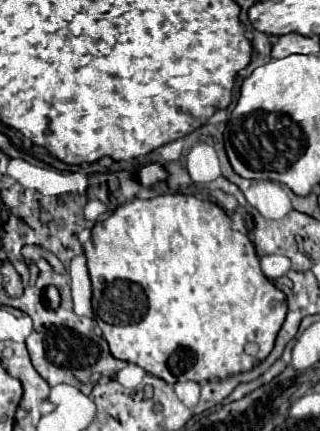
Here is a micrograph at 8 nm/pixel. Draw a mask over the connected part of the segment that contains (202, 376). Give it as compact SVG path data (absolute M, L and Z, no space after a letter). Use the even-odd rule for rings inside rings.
M159 194L149 200L133 198L131 202L115 208L109 218L97 222L91 228L91 238L83 244L83 248L85 248L89 276L91 276L91 284L93 284L95 322L103 330L103 336L109 342L111 354L115 358L133 362L133 364L141 366L143 370L147 370L149 374L165 378L167 384L175 384L179 380L181 382L183 380L205 382L205 380L213 380L213 378L227 378L227 376L233 376L239 372L247 372L253 366L257 366L261 360L265 360L269 356L269 352L273 350L275 336L287 314L285 294L271 280L267 280L267 276L263 276L259 258L255 254L255 246L251 244L251 240L245 234L231 228L231 218L217 204L213 204L209 200L199 200L197 196L187 196L187 194ZM247 344L255 346L255 354L251 354L251 356L247 354L247 350L245 350Z

